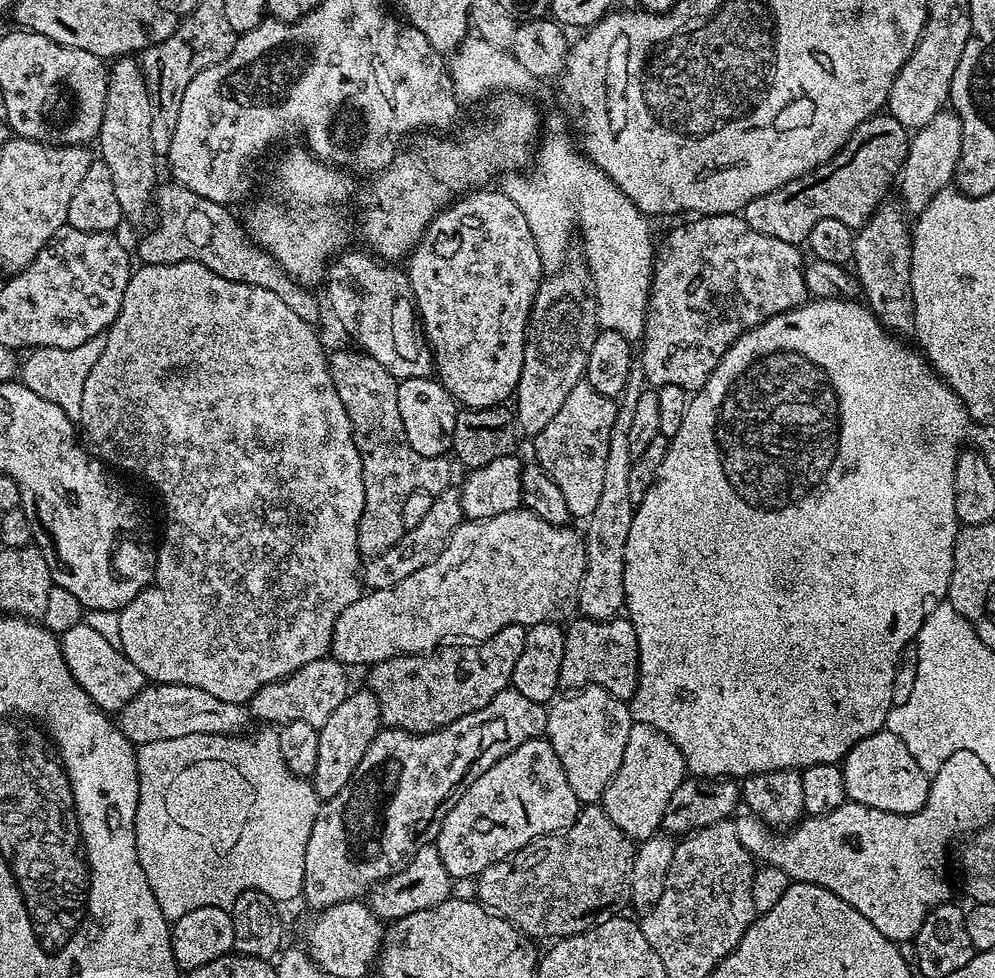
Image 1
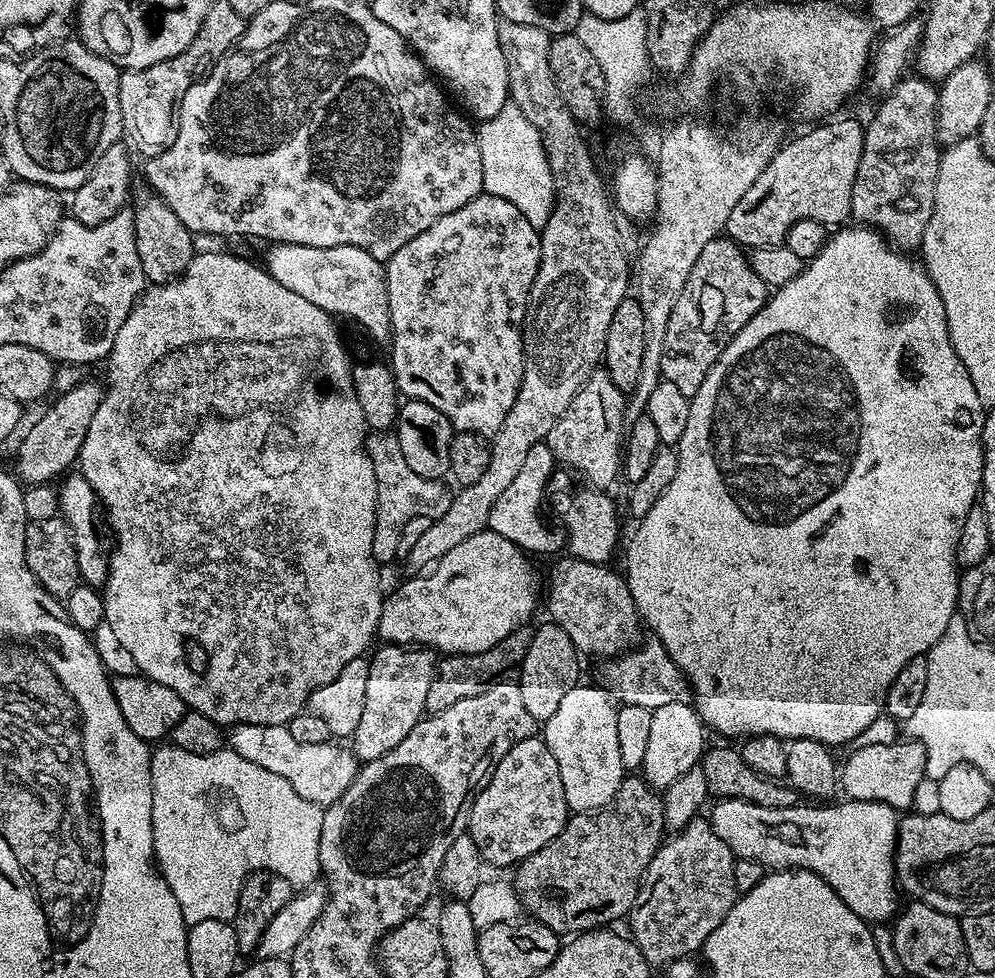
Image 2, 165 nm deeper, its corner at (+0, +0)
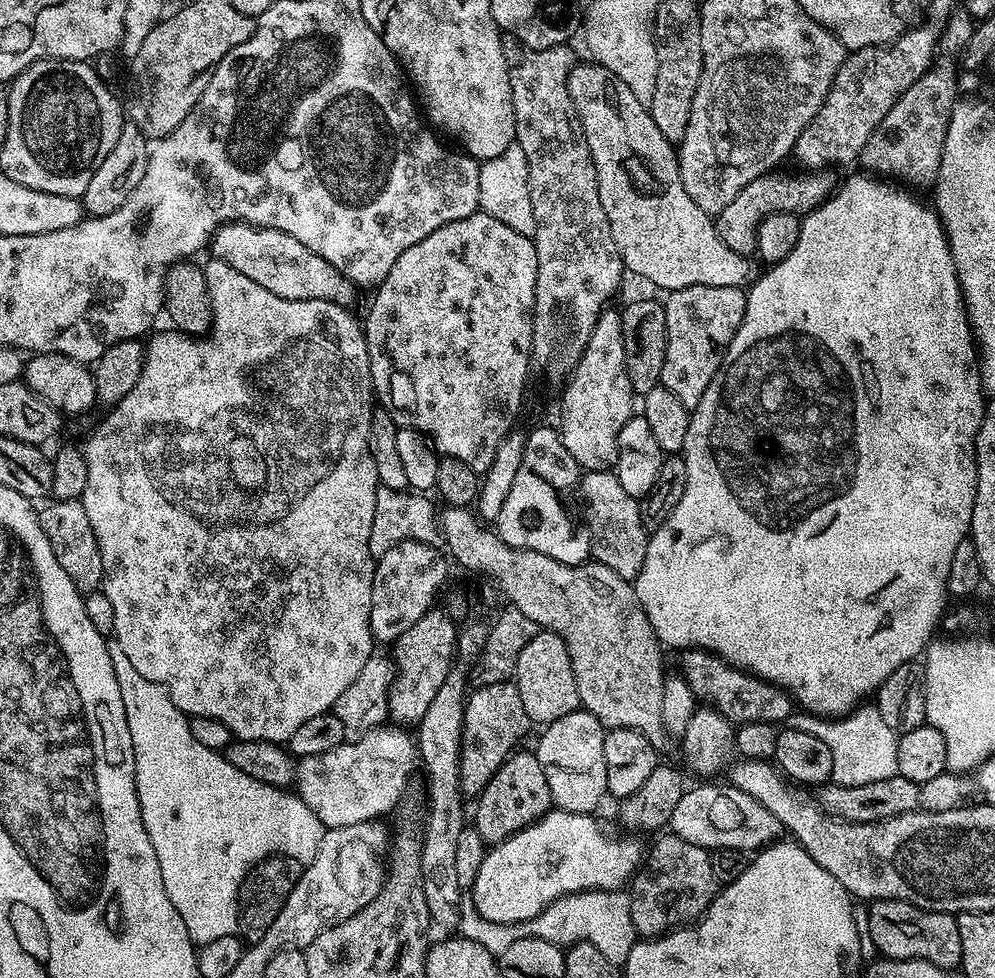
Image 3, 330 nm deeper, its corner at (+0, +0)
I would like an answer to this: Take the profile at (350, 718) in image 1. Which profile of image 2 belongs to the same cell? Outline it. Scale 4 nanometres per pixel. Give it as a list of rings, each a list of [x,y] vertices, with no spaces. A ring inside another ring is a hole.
[[[387,642],[379,646],[381,648],[377,647],[368,660],[366,706],[362,706],[362,718],[350,738],[352,754],[360,762],[382,758],[382,754],[394,750],[394,746],[414,730],[418,721],[424,719],[426,694],[430,692],[430,682],[438,671],[438,656],[431,648]]]

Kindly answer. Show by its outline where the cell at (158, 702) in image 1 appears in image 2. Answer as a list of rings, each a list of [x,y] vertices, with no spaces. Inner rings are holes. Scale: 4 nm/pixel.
[[[234,724],[227,729],[226,744],[231,751],[238,753],[246,762],[254,762],[254,766],[262,766],[262,770],[270,770],[270,774],[278,774],[278,778],[286,778],[302,798],[310,802],[327,806],[333,804],[354,782],[358,771],[358,761],[352,754],[351,747],[340,742],[312,745],[310,742],[298,742],[290,734],[290,730],[282,724],[274,726],[258,726],[257,724]]]

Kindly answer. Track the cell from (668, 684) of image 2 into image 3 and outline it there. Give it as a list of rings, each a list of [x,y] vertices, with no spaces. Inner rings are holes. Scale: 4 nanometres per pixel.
[[[690,648],[683,653],[680,660],[679,675],[690,686],[697,701],[711,702],[715,708],[733,725],[771,724],[787,722],[794,715],[794,701],[785,688],[779,688],[761,676],[735,668],[713,652],[704,652],[700,648]]]

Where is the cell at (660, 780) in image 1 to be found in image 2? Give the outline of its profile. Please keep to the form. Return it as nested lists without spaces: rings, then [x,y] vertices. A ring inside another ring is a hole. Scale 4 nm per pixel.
[[[682,701],[670,702],[670,706],[658,706],[651,709],[648,717],[648,737],[642,749],[644,772],[642,779],[652,788],[669,788],[682,774],[697,767],[706,751],[704,744],[706,729],[692,704]]]

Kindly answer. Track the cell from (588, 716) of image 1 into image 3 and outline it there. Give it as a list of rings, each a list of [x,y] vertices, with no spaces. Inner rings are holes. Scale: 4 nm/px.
[[[577,710],[558,718],[547,725],[534,745],[542,774],[550,786],[553,805],[565,812],[592,814],[597,810],[600,799],[606,796],[606,750],[604,749],[605,727],[594,718],[594,714]]]

